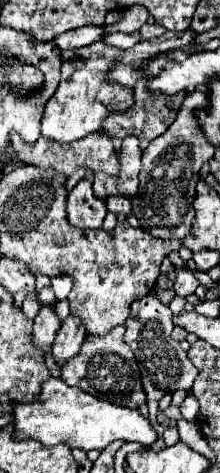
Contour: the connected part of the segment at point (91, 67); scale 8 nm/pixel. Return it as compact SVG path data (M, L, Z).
M185 29L181 33L167 31L165 35L161 35L157 39L141 41L141 43L137 43L135 47L131 47L127 51L111 47L111 45L107 45L103 41L99 41L95 45L81 47L81 49L63 51L61 83L59 83L57 93L45 105L45 115L43 115L43 121L41 121L41 135L49 137L49 139L53 139L57 143L73 143L73 141L77 141L81 137L87 137L93 131L99 131L107 115L119 113L121 109L125 111L125 109L129 109L133 105L133 89L107 81L105 73L111 69L111 65L115 65L117 61L139 65L141 61L151 59L151 57L155 57L159 53L181 49L181 47L193 43L195 35L197 33L193 29Z

